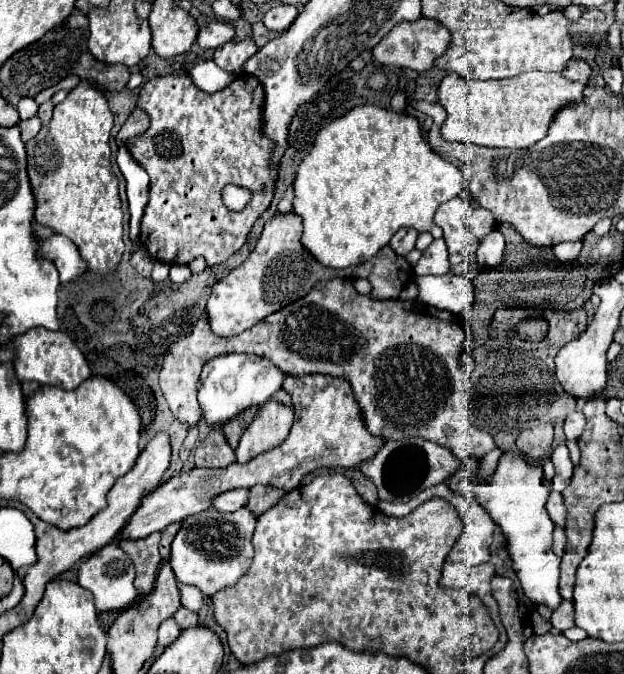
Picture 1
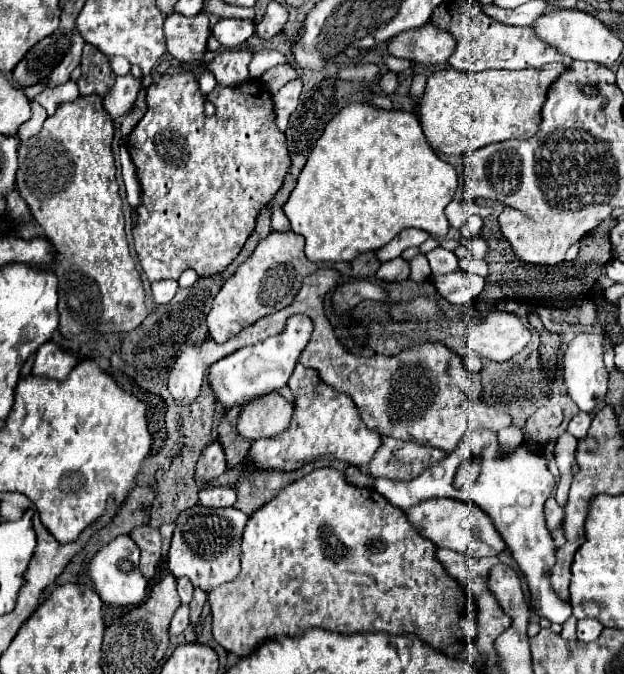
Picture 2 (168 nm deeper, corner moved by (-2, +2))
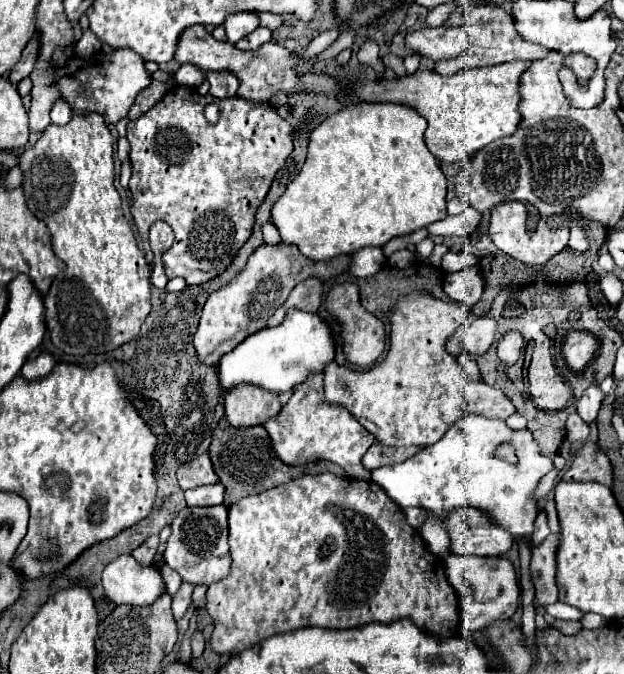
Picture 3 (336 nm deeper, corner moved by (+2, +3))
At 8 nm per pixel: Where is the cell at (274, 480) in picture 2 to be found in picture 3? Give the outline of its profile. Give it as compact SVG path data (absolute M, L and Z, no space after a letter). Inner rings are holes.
M224 420L216 426L212 432L212 444L208 450L208 456L214 464L214 472L218 476L218 482L224 484L226 496L224 504L230 506L238 502L244 496L260 494L264 490L270 490L274 486L280 486L296 476L300 476L300 468L286 466L272 450L270 436L264 426L250 426L250 428L232 428Z

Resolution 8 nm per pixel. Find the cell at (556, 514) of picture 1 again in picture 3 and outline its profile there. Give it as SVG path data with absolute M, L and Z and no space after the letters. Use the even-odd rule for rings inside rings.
M540 512L538 518L536 518L536 524L534 524L534 532L530 536L530 544L538 546L548 534L550 534L550 530L548 530L548 522L546 522L546 514Z

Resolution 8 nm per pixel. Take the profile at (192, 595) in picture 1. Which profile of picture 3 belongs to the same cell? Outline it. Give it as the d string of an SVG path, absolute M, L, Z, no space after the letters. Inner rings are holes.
M162 564L162 568L160 568L160 572L162 572L162 578L164 578L164 582L166 582L166 588L168 588L168 594L172 596L178 588L180 588L180 584L182 584L182 578L168 566L168 564Z

